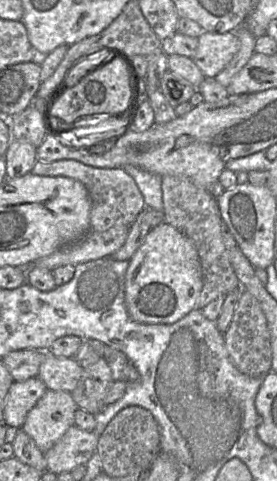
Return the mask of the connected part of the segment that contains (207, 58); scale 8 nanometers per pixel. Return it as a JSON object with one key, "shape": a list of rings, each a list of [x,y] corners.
{"shape":[[[204,31],[198,37],[198,46],[192,58],[205,78],[214,78],[232,60],[239,50],[235,31],[216,33]]]}

